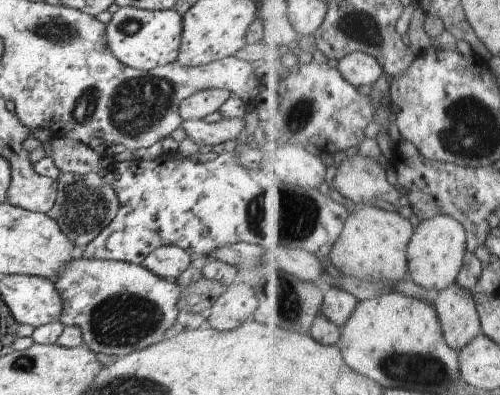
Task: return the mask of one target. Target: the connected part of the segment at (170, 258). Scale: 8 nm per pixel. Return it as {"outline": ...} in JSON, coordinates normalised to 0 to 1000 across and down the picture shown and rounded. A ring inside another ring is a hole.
{"outline":[[[322,623],[290,648],[284,673],[314,701],[350,711],[384,658],[380,641],[358,623]]]}

